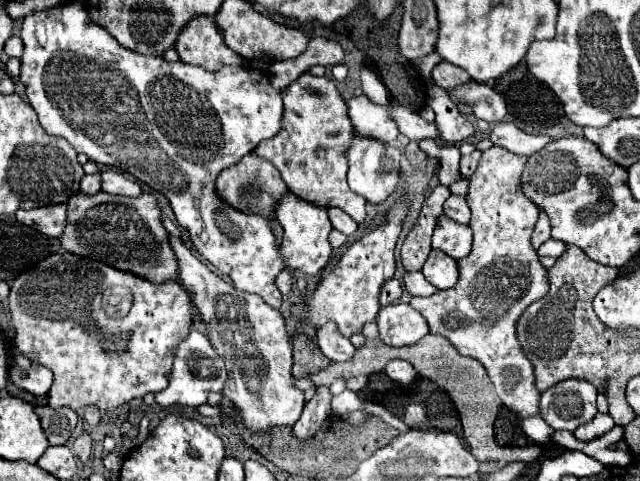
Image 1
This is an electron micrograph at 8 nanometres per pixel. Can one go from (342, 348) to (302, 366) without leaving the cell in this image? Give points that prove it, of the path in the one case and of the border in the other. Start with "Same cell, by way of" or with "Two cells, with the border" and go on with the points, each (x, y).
Two cells, with the border (315, 337), (318, 342), (318, 345), (320, 346), (320, 349), (322, 350), (322, 353), (326, 355), (328, 359), (331, 359), (333, 362)

